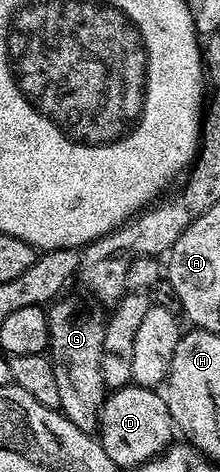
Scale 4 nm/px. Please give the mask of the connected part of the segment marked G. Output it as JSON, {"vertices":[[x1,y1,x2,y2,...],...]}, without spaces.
{"vertices":[[85,295,65,296,55,299,46,314,50,335,48,356,54,361,62,415,72,422,72,426,94,434,98,432,102,407,108,395,101,373,101,352,108,316,105,311,101,312,103,309,93,299]]}

